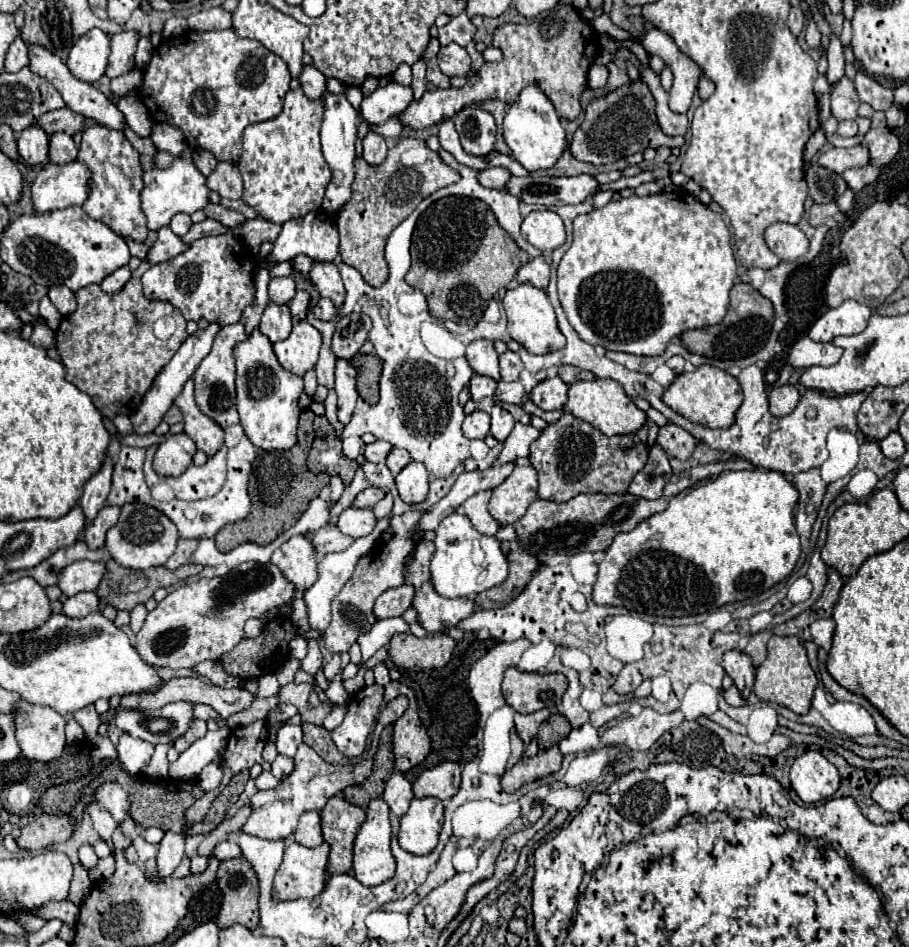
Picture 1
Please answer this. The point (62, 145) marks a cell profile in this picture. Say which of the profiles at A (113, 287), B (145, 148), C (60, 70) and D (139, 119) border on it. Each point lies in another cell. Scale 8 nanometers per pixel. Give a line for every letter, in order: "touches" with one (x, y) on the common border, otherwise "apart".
A: apart
B: apart
C: apart
D: apart

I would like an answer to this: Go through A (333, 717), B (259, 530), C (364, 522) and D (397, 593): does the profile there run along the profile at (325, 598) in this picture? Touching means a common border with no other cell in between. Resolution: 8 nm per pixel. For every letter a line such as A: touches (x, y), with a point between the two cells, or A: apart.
A: apart
B: apart
C: touches (367, 534)
D: apart

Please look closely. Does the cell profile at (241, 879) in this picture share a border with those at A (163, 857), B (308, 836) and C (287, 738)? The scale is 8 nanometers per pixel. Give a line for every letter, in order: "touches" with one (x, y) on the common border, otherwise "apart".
A: apart
B: apart
C: apart

